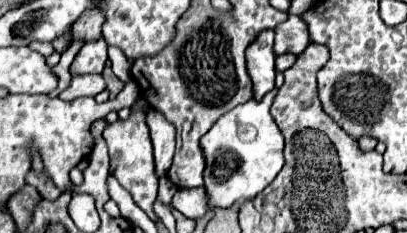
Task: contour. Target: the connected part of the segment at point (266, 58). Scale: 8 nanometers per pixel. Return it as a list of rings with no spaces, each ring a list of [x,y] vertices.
[[[263,30],[247,48],[247,72],[253,82],[253,100],[261,100],[275,88],[275,54],[273,30]]]

